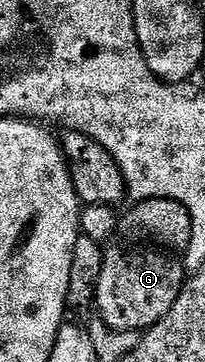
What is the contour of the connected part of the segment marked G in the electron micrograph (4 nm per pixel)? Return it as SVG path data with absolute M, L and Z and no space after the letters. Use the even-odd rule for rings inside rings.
M150 247L110 248L104 255L96 281L99 318L115 331L145 331L171 310L186 282L185 266L169 254Z

